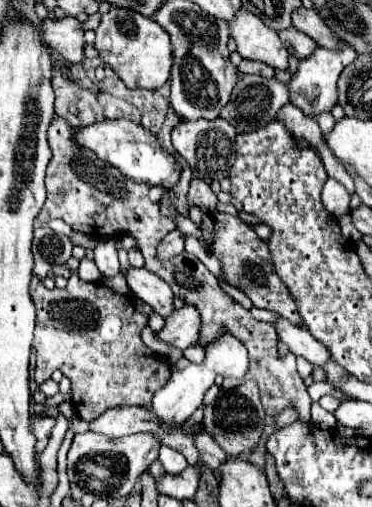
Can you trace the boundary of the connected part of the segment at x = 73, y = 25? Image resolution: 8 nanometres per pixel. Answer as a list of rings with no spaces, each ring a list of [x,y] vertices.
[[[63,17],[63,19],[47,19],[39,25],[41,35],[47,43],[47,47],[53,53],[59,53],[69,63],[83,63],[83,27],[77,17]]]

